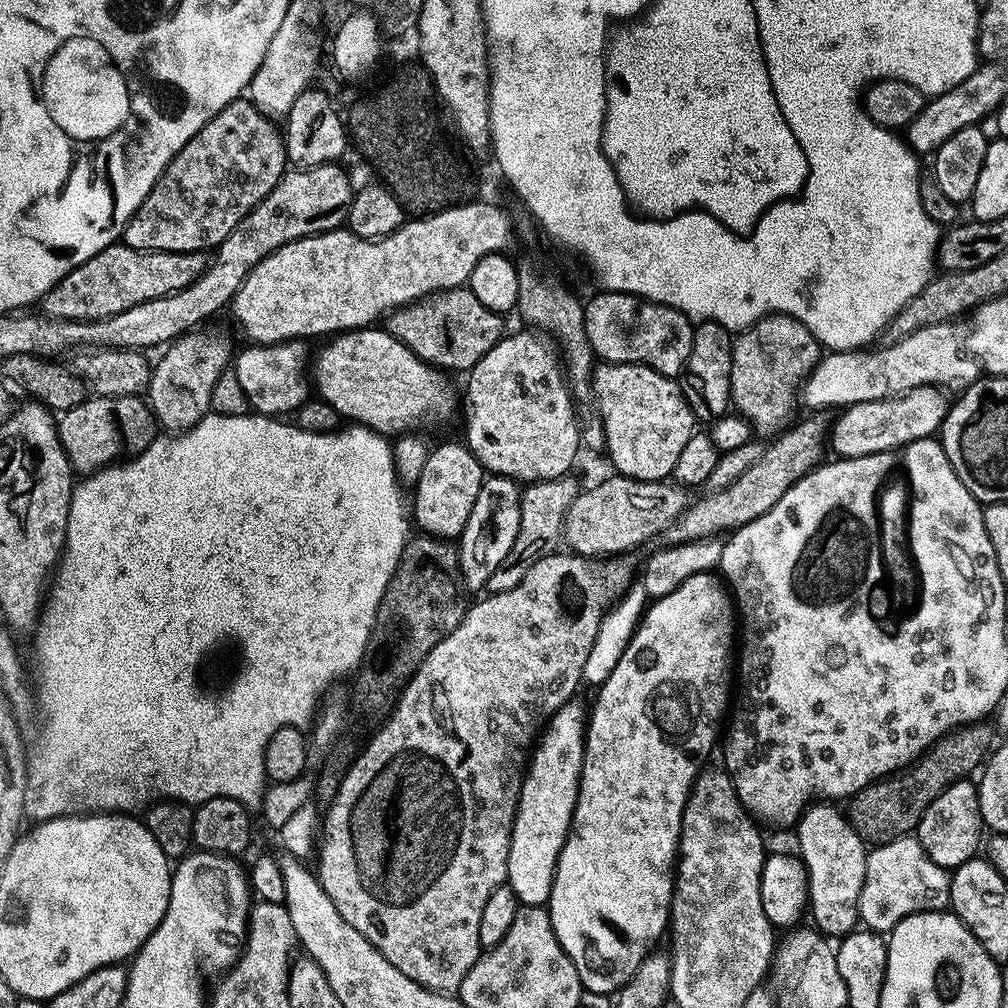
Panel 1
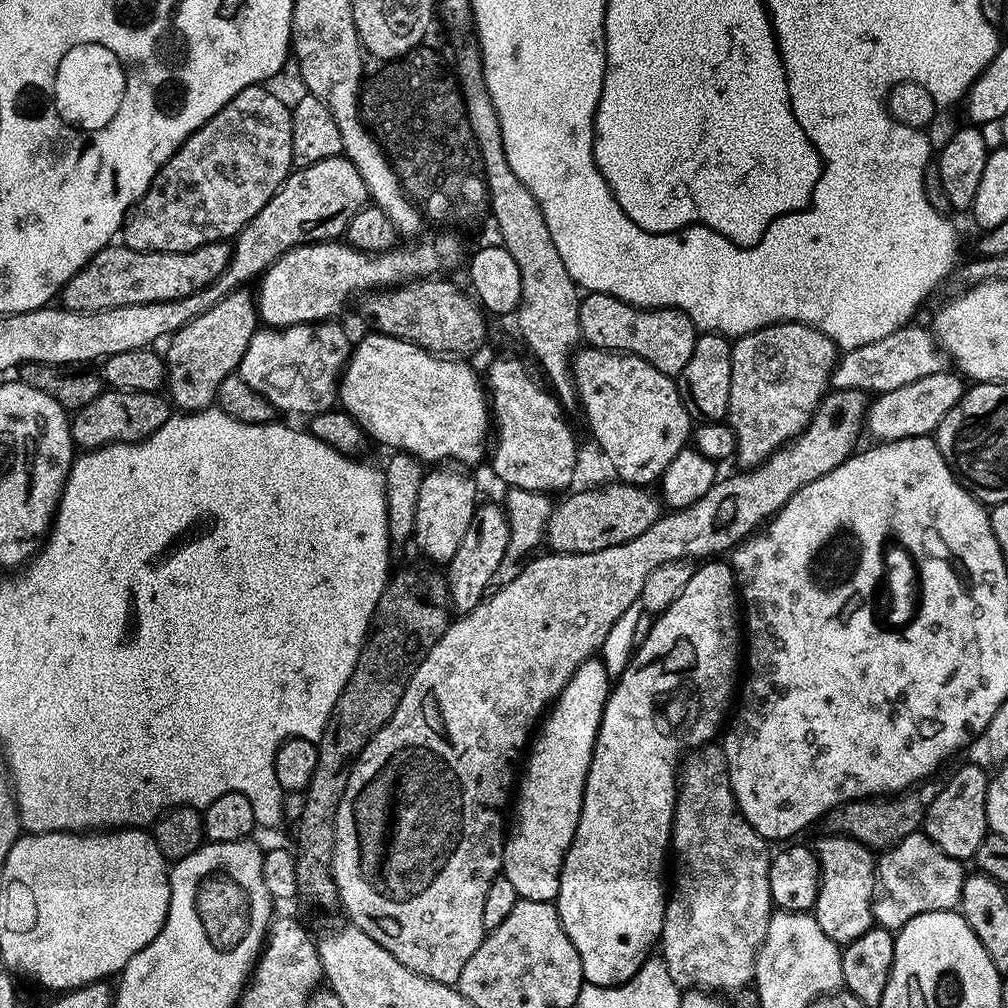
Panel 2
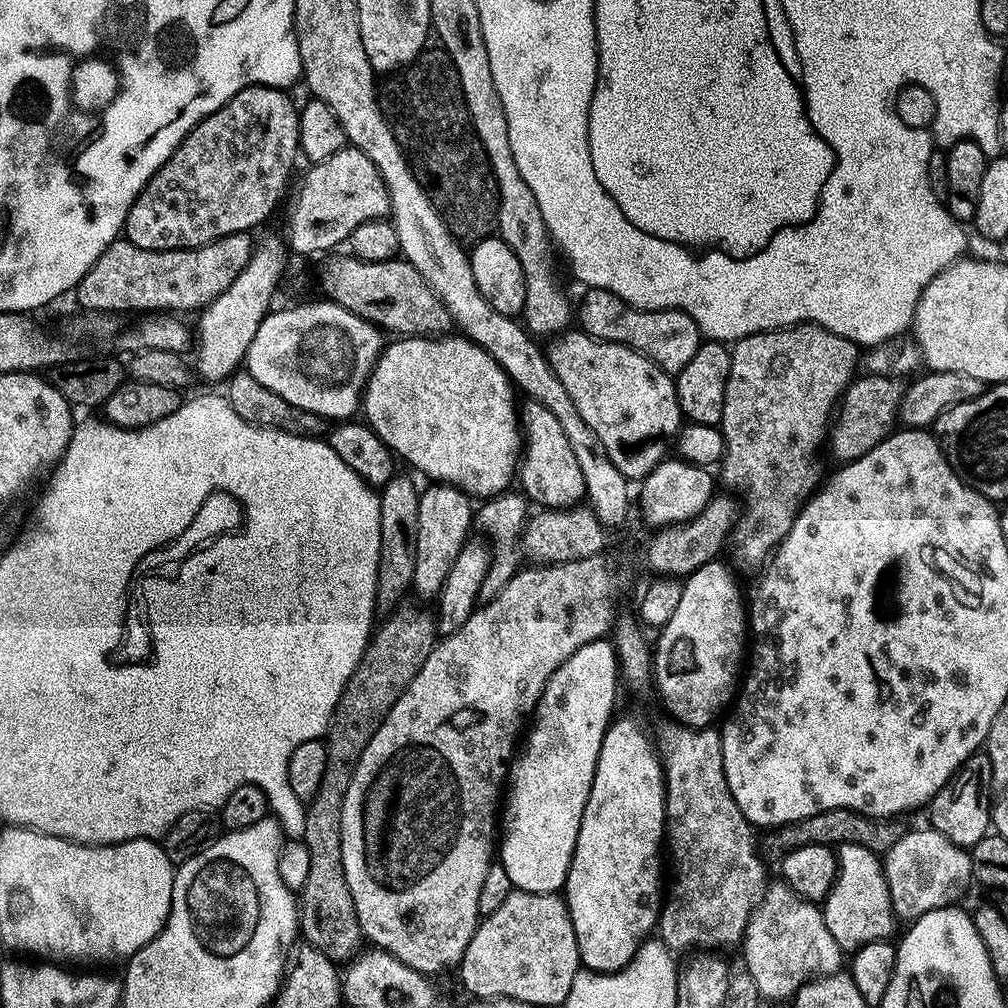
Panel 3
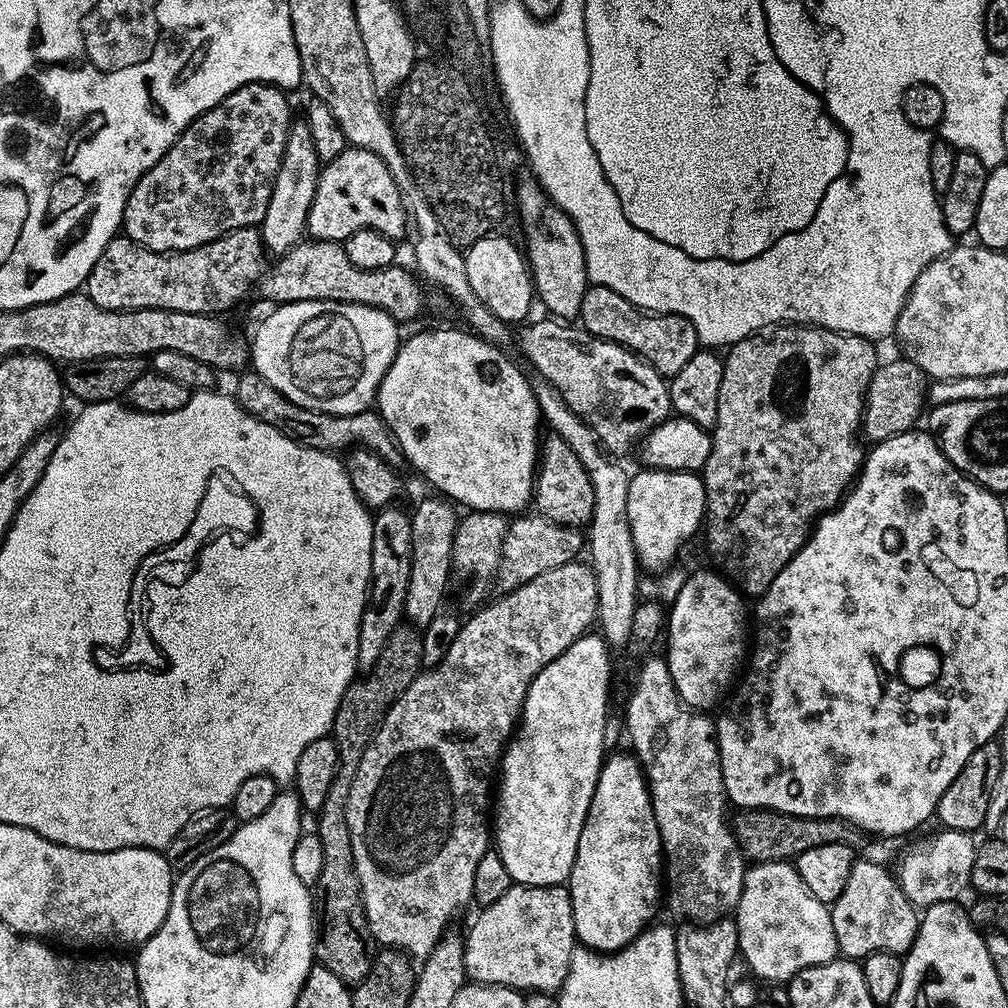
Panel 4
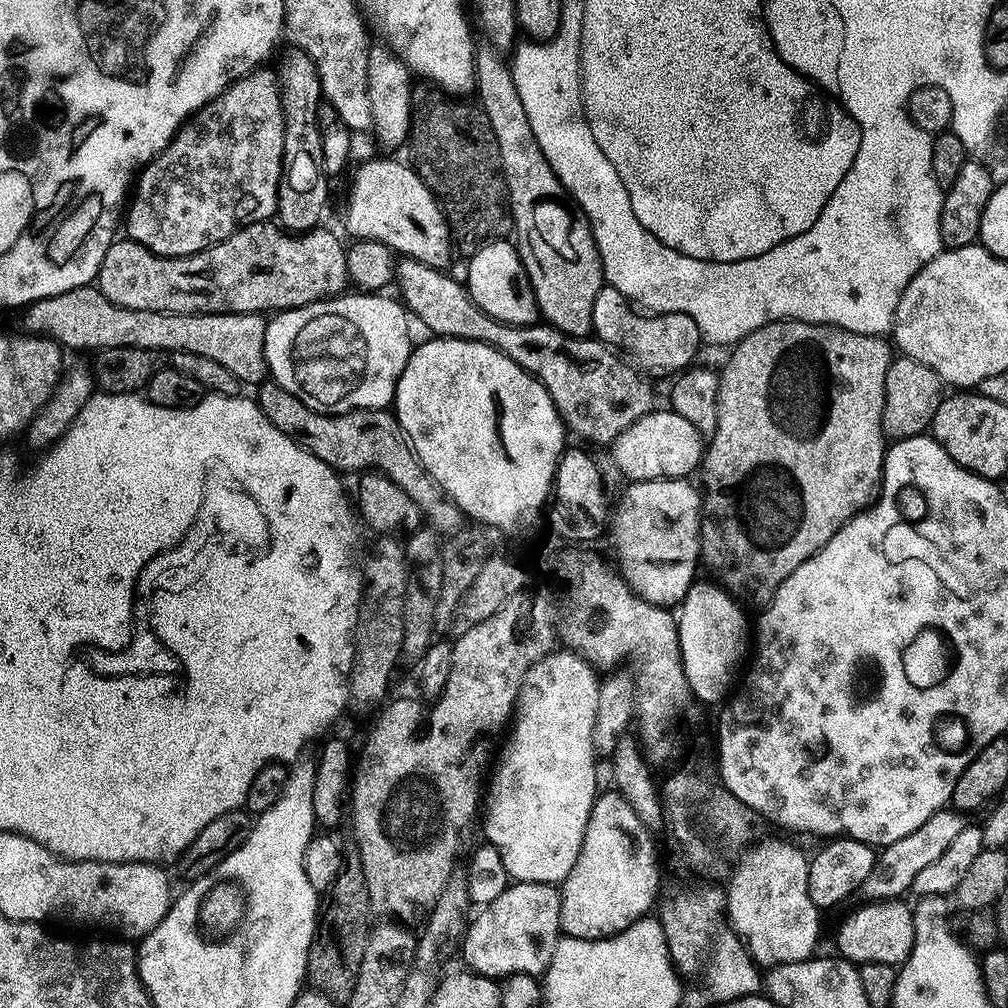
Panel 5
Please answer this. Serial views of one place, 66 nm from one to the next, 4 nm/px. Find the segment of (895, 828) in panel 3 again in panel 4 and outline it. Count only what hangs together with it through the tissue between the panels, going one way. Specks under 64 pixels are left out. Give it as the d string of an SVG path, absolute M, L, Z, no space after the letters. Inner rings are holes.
M745 809L736 815L732 822L736 842L745 859L753 863L782 860L790 862L806 850L830 844L846 844L858 850L858 847L864 845L868 839L867 835L855 825L832 817L826 819L798 817L762 809Z

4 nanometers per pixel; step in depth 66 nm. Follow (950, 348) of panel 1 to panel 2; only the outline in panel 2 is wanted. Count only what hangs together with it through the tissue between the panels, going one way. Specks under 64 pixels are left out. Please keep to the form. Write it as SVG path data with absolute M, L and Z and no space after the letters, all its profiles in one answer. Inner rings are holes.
M901 326L898 330L894 330L894 334L886 334L886 338L878 338L878 342L866 342L866 346L858 346L857 348L847 349L837 359L836 366L832 370L832 375L830 377L830 384L833 389L838 388L857 388L860 392L867 392L869 394L879 394L882 392L893 392L898 390L898 386L906 386L910 382L914 382L918 378L926 378L926 374L934 374L935 372L941 371L942 364L940 364L940 356L942 360L942 352L938 347L935 335L927 327L924 328L912 328L913 326Z

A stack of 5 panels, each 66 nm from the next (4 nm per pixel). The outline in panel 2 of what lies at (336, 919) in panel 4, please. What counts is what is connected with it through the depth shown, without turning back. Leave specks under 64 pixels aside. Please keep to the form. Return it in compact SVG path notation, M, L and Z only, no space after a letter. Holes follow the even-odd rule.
M404 568L384 585L354 670L342 694L336 699L332 717L318 742L313 776L302 792L304 805L300 808L300 821L296 824L294 847L298 886L303 895L308 895L314 903L324 908L335 909L338 904L336 883L332 877L334 826L338 802L342 802L342 794L346 794L346 782L350 782L356 759L372 735L386 726L414 670L450 626L448 581L441 573L439 576L431 572L436 570L428 568Z

